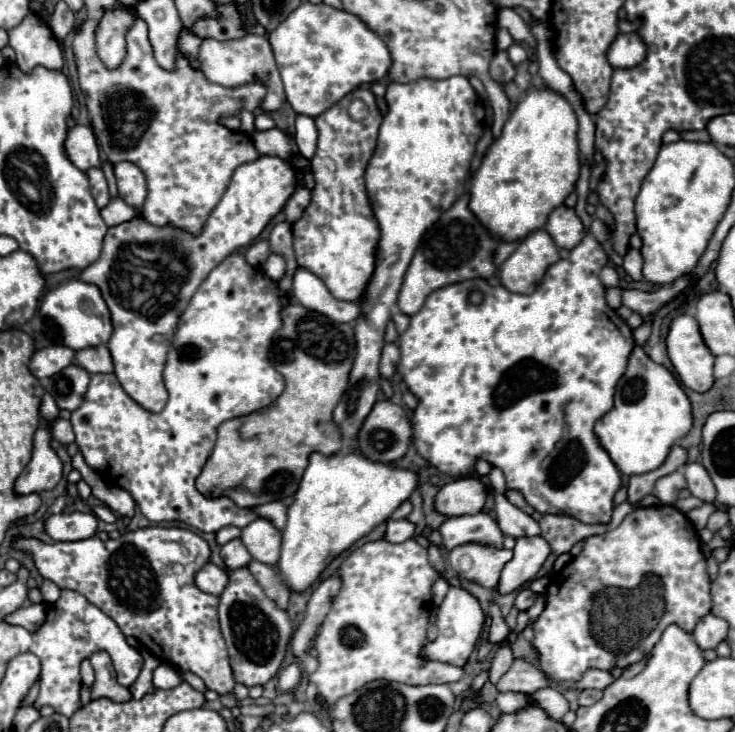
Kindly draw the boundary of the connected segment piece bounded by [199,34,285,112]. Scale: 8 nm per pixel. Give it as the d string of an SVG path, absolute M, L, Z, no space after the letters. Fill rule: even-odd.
M247 34L241 40L227 40L227 42L203 40L201 48L199 48L199 64L209 82L215 82L215 84L221 84L227 88L241 86L241 84L255 82L255 80L263 80L265 84L269 84L269 96L265 96L265 100L261 104L263 110L269 110L269 112L277 110L281 106L281 102L285 100L285 92L283 92L281 76L277 72L275 60L273 60L271 44L263 36Z

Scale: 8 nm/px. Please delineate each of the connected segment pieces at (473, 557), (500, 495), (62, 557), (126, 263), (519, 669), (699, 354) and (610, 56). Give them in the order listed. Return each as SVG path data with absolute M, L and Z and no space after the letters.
M465 544L449 552L449 564L461 578L475 580L489 590L497 588L501 570L511 558L511 550L495 550L479 544Z
M497 468L489 472L489 484L495 494L495 516L501 532L505 536L521 538L521 536L537 536L541 534L539 524L525 512L521 512L517 506L513 506L505 498L505 478Z
M141 528L135 532L123 532L117 540L101 540L97 536L79 542L55 542L43 544L33 538L17 542L17 548L29 552L35 558L35 564L43 578L55 582L59 588L71 588L83 594L93 606L105 612L119 630L129 638L139 640L153 656L161 662L175 666L179 672L191 672L199 676L209 690L215 690L219 696L229 694L235 686L225 640L219 628L217 600L219 596L205 594L195 586L195 572L209 562L207 542L187 528Z
M299 152L291 156L291 160L283 160L279 156L259 156L255 162L239 166L233 172L233 178L223 198L219 200L217 208L211 212L209 220L205 222L201 236L191 236L189 232L181 232L175 228L153 228L151 224L145 224L141 216L133 218L131 222L109 228L105 242L103 242L101 258L89 268L85 268L79 278L91 284L97 284L101 288L101 294L111 310L111 320L113 320L113 336L107 342L107 346L113 356L115 376L119 378L123 390L141 408L145 408L147 412L161 412L165 408L167 390L163 384L163 368L167 360L167 350L173 340L179 316L187 308L193 292L201 286L207 274L221 260L225 260L237 248L249 246L253 240L259 238L265 226L279 214L285 202L293 196L297 188L297 174L307 172L309 168L311 168L311 162Z
M515 660L509 672L497 682L497 690L513 690L513 692L523 692L523 694L533 694L539 688L549 686L547 676L535 668L533 664L525 660Z
M681 314L671 322L667 336L667 352L681 382L695 392L709 392L715 384L715 356L701 340L697 320L691 314Z
M619 34L607 52L607 60L613 68L633 68L645 58L645 44L639 34Z

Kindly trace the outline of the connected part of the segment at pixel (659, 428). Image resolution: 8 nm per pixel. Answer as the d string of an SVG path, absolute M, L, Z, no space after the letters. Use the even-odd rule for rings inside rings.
M635 346L627 372L615 390L615 406L595 424L601 446L623 474L645 474L665 462L671 446L681 440L691 426L691 402L677 378L665 366L655 364L641 346Z

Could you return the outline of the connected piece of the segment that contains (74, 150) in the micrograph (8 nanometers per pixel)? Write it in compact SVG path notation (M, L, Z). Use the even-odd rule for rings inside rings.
M75 126L73 130L67 132L67 140L65 140L65 148L69 152L71 162L87 172L89 168L101 168L99 162L99 148L95 142L95 134L91 130L91 126Z

